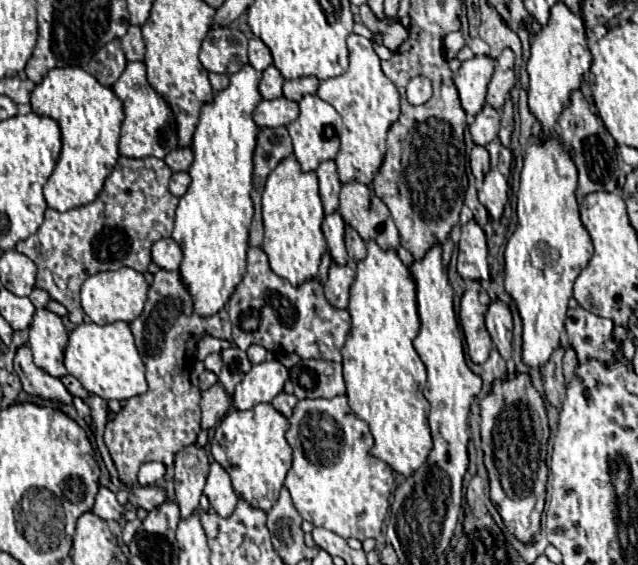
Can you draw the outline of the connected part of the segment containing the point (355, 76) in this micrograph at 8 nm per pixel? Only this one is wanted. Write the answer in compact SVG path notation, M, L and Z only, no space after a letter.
M351 34L347 40L349 70L343 76L323 80L317 88L317 96L329 102L343 118L349 136L341 138L341 150L335 158L341 184L361 182L371 186L385 158L385 138L389 126L399 118L399 92L393 82L381 72L379 56L371 42L363 36Z

